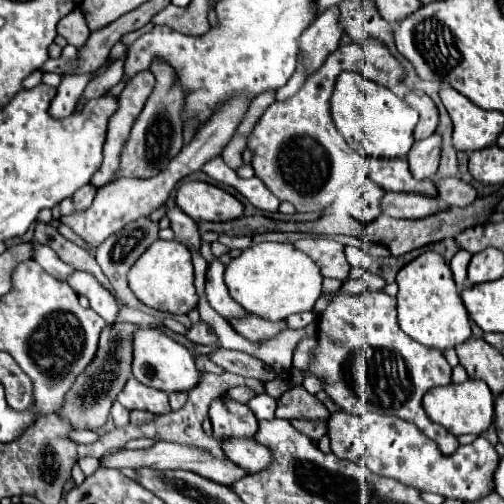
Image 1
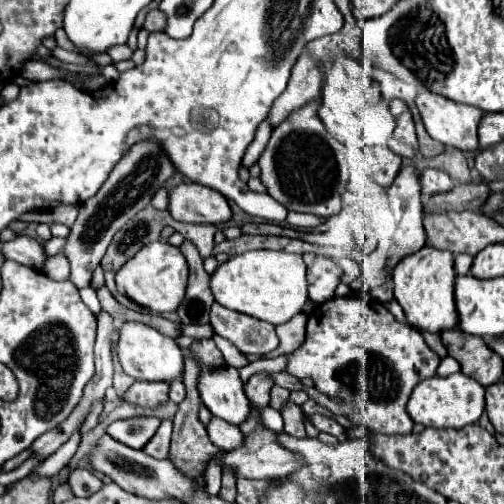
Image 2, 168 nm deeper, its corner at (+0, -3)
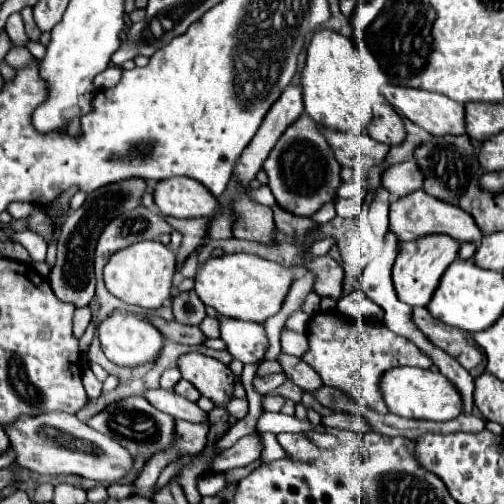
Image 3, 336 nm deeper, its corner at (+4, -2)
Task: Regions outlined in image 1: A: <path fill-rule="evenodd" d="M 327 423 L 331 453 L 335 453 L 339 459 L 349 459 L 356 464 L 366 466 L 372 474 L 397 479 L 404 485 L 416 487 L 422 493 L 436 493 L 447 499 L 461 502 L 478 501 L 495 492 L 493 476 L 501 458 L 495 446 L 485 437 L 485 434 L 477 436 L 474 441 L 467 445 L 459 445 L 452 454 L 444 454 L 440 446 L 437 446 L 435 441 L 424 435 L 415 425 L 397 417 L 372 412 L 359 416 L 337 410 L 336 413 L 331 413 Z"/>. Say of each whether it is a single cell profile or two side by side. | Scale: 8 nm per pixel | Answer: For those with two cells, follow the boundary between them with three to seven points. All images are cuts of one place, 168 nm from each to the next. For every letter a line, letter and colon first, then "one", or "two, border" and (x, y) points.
A: one

